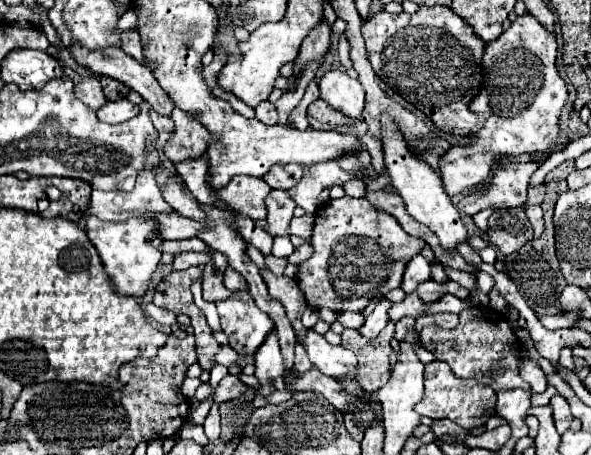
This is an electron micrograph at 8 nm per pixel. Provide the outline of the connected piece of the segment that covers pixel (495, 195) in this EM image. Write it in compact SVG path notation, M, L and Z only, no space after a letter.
M544 157L539 158L538 163L530 161L502 165L482 189L464 197L457 207L470 217L486 207L520 207L526 201L530 175L545 160Z

